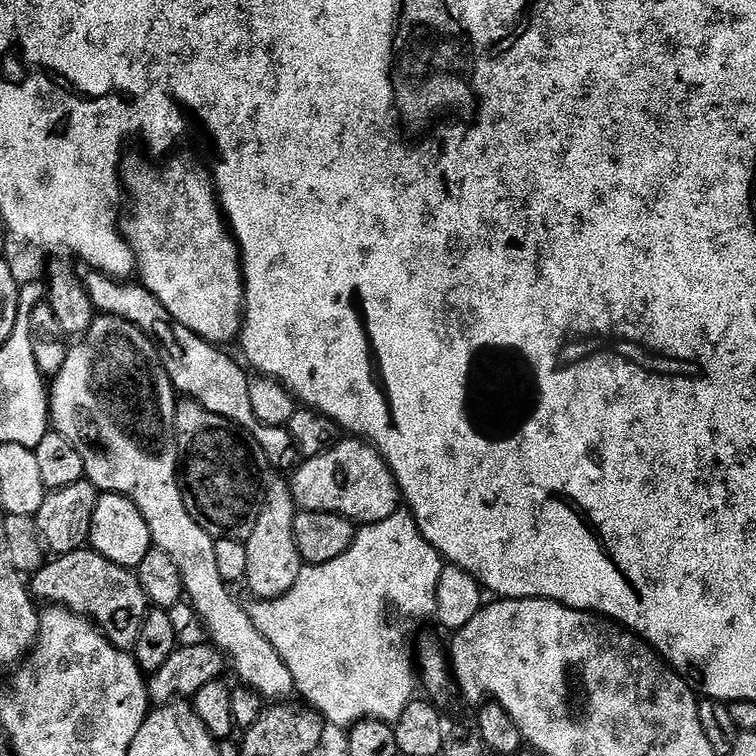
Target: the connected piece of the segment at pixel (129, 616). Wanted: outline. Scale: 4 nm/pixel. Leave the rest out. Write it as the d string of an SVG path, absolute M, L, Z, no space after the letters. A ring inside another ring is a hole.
M88 546L78 548L65 556L56 556L53 561L53 564L52 561L45 563L44 567L39 568L31 577L30 591L33 597L40 602L45 600L43 602L45 605L68 608L71 612L88 617L115 648L121 650L135 649L138 633L142 631L142 622L150 607L148 595L142 590L142 582L136 577L135 571L102 558L102 554L92 551L91 547Z

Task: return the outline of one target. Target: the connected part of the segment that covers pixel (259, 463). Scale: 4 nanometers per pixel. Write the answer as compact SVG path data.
M187 398L181 399L176 405L174 430L176 446L180 450L178 472L190 501L194 522L198 522L198 526L202 526L202 530L206 530L214 538L246 542L254 531L254 526L258 526L258 514L264 509L264 475L270 472L270 465L262 446L258 446L254 437L234 422L206 410L197 400Z

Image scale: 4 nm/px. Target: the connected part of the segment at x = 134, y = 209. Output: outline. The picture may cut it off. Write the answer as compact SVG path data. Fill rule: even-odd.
M129 155L122 164L122 188L126 193L126 219L122 224L124 239L136 255L139 283L170 310L177 324L186 326L203 340L217 346L228 346L240 335L244 326L244 269L240 266L240 248L232 235L220 206L209 173L188 156L165 159L159 168L147 155Z

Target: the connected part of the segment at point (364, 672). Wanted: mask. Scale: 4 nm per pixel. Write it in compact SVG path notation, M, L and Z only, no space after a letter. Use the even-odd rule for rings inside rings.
M401 510L390 514L390 518L382 518L382 522L363 525L357 531L354 542L350 546L350 550L346 550L346 554L338 554L338 558L334 558L334 562L301 567L298 582L294 582L290 591L273 600L256 600L252 602L252 605L249 603L246 611L248 617L254 622L254 626L262 634L262 638L266 638L266 642L270 642L270 646L274 646L274 650L278 650L282 662L286 662L296 683L296 692L304 695L308 699L305 700L307 707L319 712L329 725L337 724L338 727L344 728L343 730L351 729L352 725L360 720L383 720L385 724L395 725L396 720L402 718L402 710L406 710L408 703L417 695L418 672L414 667L414 656L410 651L410 644L408 648L408 640L392 616L401 616L404 620L431 621L436 615L438 578L442 578L442 570L445 567L444 557L438 550L434 550L434 546L430 546L430 542L426 542L426 538L422 538L411 512Z

